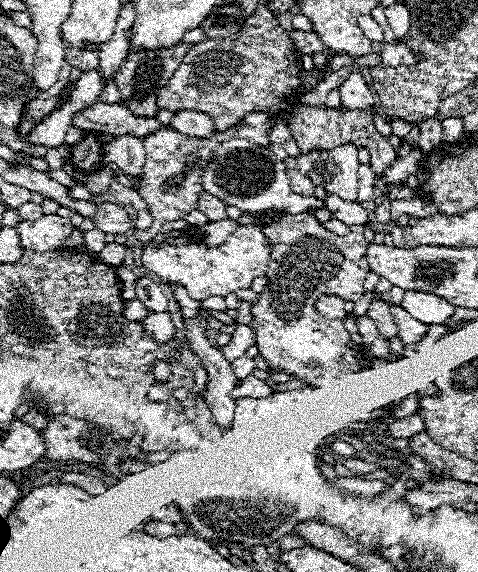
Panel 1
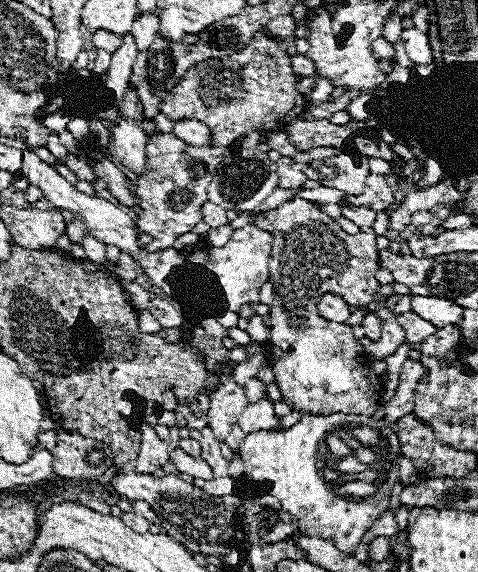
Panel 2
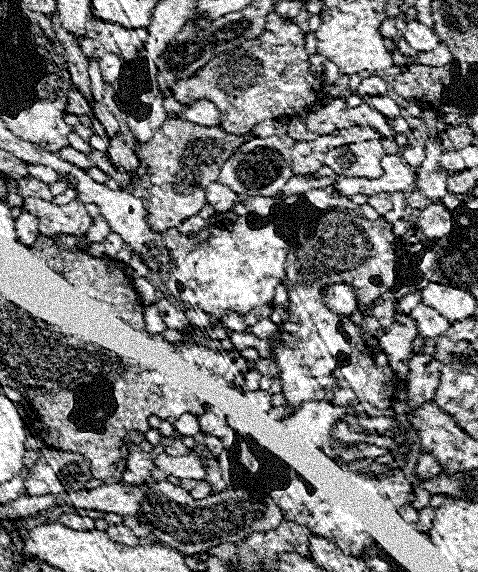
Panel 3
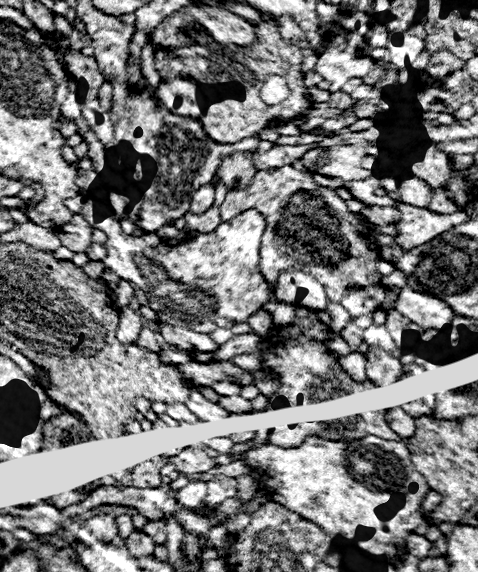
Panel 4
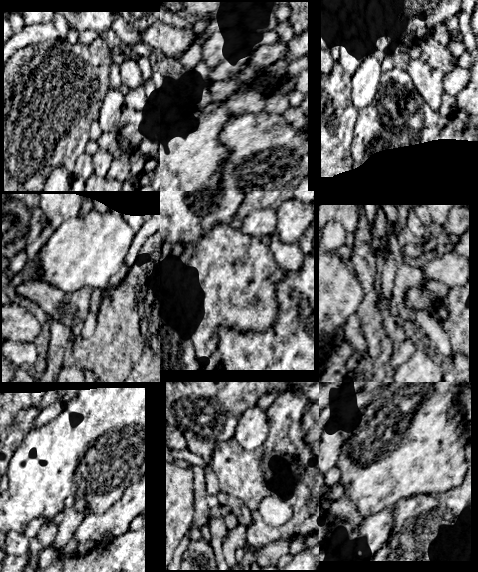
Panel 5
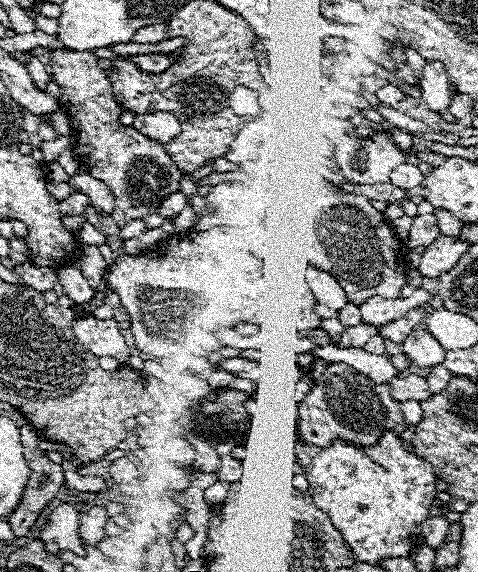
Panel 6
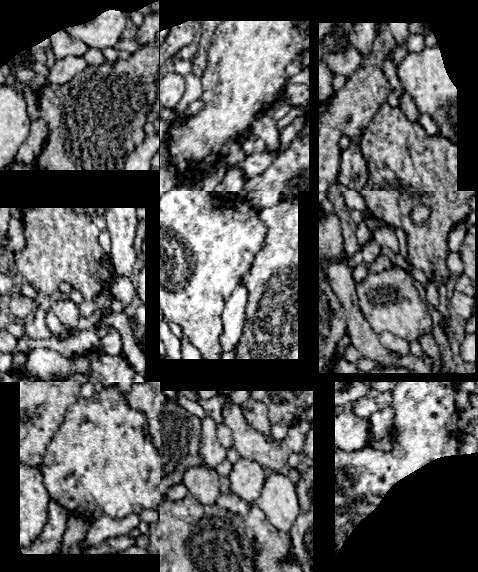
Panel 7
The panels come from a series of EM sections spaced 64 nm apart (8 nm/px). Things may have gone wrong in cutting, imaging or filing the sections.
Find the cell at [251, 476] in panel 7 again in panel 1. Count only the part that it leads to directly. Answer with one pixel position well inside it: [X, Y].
[411, 330]

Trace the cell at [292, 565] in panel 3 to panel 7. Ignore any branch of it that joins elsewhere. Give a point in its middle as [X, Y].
[26, 507]

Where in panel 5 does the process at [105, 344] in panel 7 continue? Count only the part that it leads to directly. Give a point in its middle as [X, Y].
[300, 65]

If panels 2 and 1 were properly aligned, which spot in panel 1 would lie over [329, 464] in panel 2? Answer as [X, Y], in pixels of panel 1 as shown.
[333, 463]

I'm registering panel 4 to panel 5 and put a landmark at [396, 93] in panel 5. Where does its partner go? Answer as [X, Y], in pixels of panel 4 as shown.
[433, 271]

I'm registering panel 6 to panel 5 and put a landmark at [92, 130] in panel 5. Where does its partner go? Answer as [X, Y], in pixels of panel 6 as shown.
[52, 296]

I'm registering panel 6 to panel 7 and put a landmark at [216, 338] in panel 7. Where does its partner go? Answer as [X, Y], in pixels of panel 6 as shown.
[321, 305]

